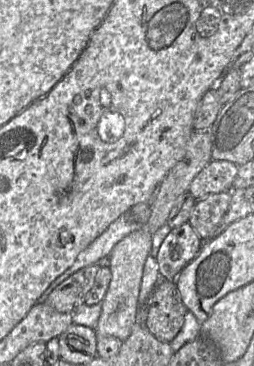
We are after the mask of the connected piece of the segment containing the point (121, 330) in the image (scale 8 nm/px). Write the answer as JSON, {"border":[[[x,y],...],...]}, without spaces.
{"border":[[[139,228],[120,240],[112,249],[110,258],[111,281],[101,302],[101,314],[95,332],[97,336],[113,336],[125,341],[138,320],[139,292],[143,268],[152,247],[152,234],[146,228]]]}

